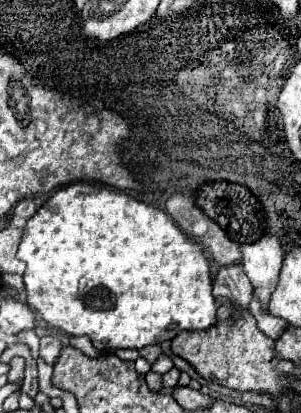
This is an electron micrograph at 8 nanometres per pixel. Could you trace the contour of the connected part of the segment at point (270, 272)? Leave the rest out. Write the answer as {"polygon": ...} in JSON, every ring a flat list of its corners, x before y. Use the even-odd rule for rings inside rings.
{"polygon":[[265,230,257,242,239,244,239,248,243,254,245,274,249,276,251,284,257,288,257,296,265,308,273,284,277,282,277,272,281,270,281,262,283,262,283,248,279,236]]}

